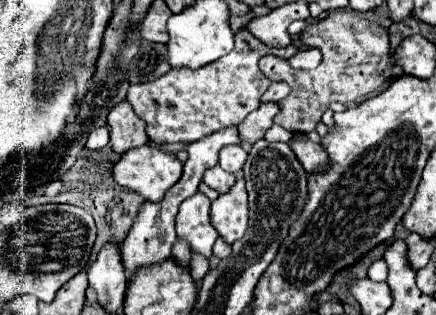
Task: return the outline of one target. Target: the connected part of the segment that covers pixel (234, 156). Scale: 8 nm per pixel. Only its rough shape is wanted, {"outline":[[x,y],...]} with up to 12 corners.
{"outline":[[227,146],[219,164],[231,174],[243,168],[245,146]]}

